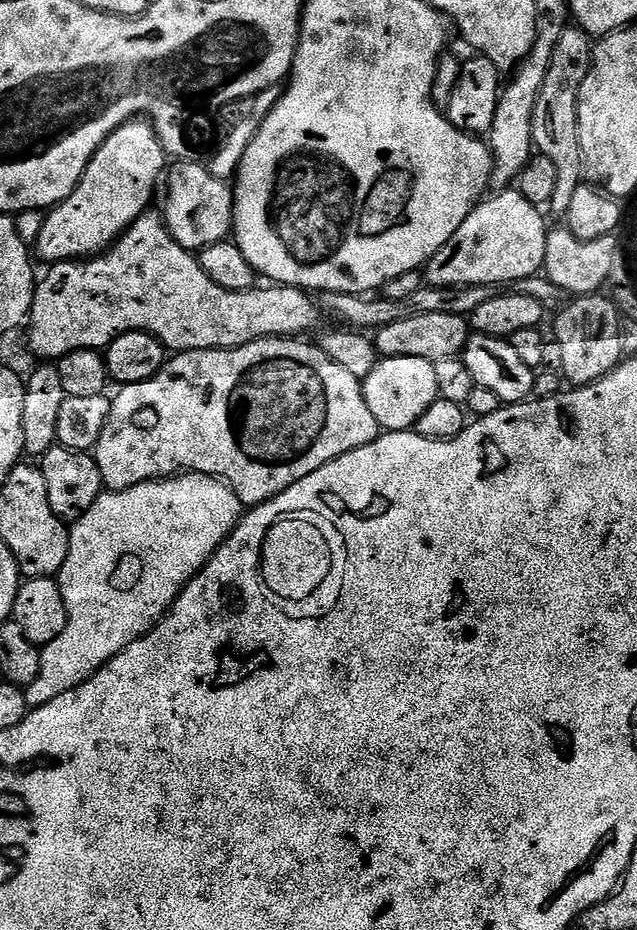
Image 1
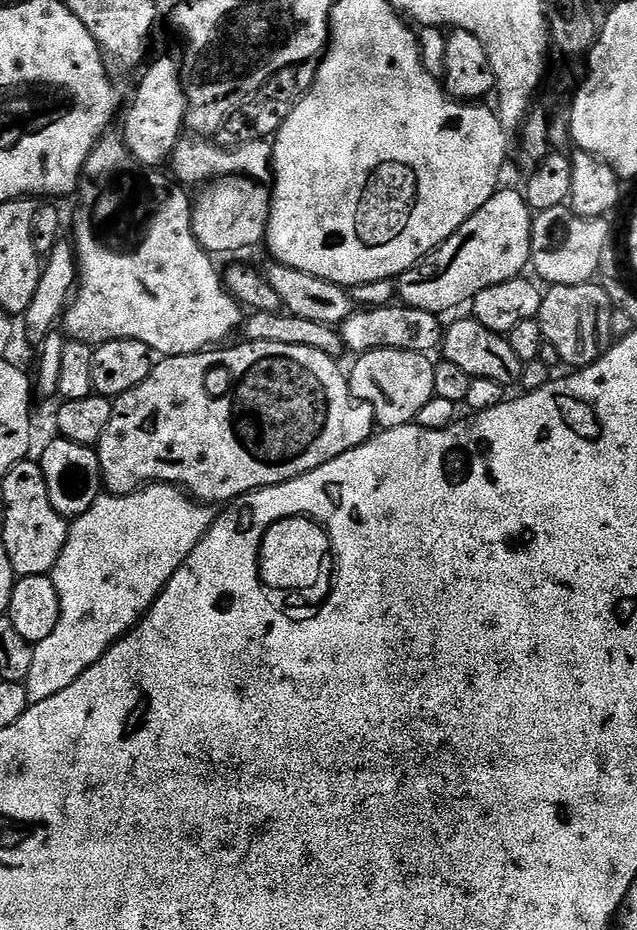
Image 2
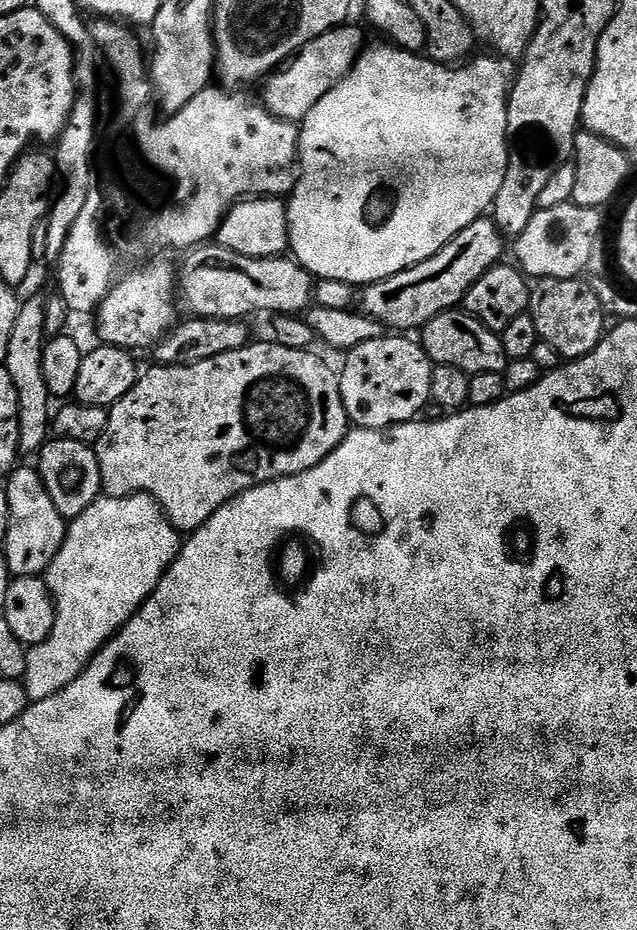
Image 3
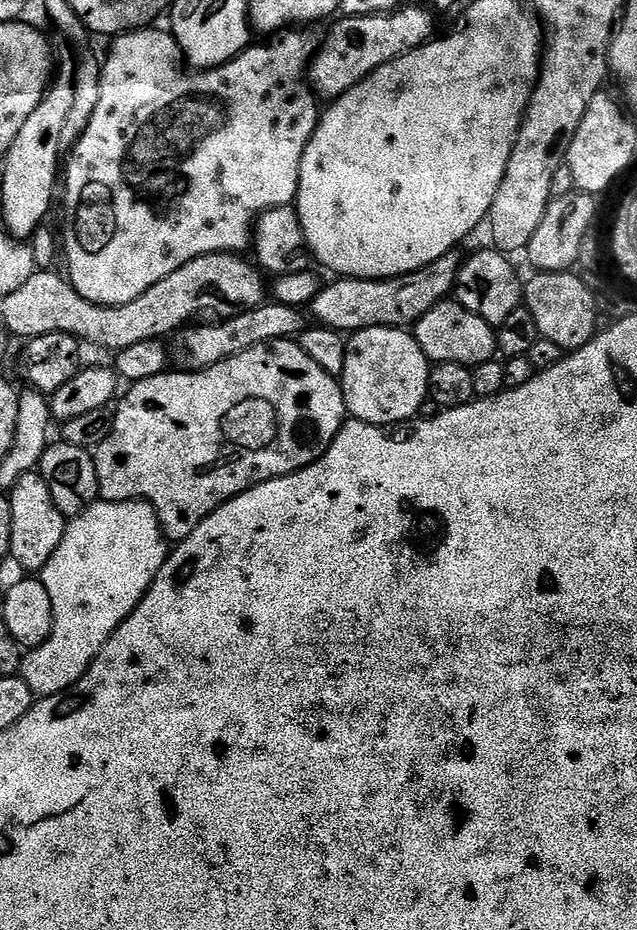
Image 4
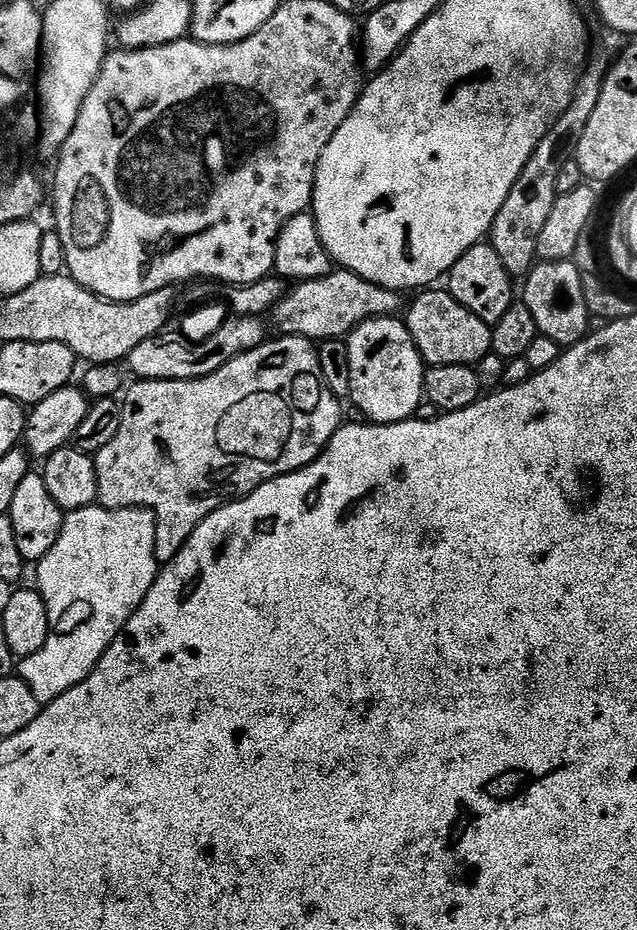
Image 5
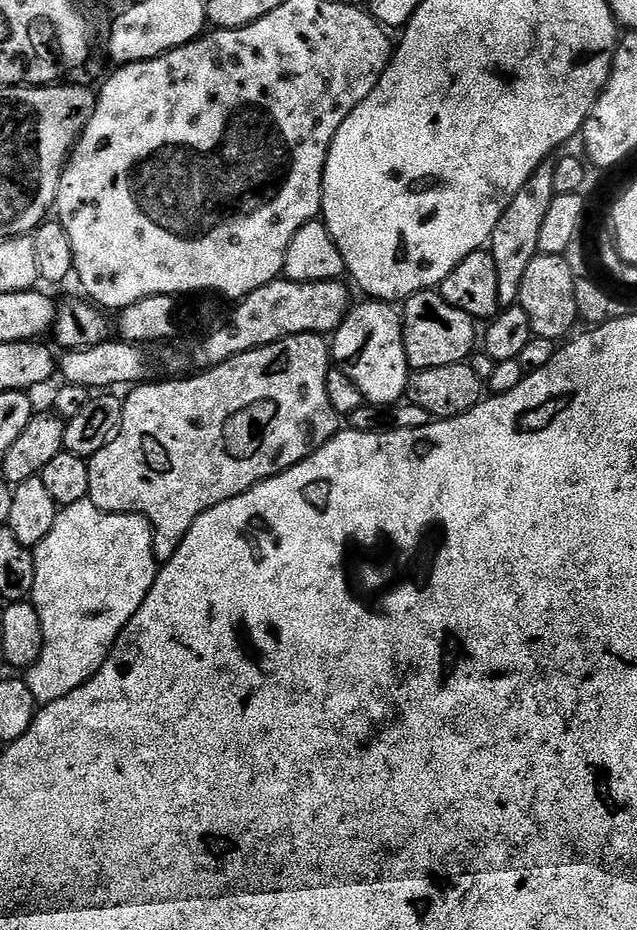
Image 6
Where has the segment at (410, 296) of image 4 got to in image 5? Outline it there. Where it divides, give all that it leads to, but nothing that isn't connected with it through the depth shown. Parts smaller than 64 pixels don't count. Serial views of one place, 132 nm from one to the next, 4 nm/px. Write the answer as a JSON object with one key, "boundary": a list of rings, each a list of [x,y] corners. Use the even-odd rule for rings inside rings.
{"boundary":[[[333,270],[327,276],[297,283],[270,311],[270,319],[281,336],[301,336],[313,342],[339,340],[367,320],[380,316],[395,317],[401,293],[391,292],[353,272]]]}

